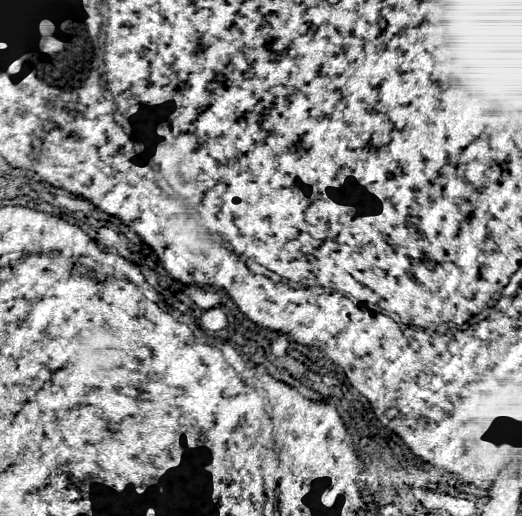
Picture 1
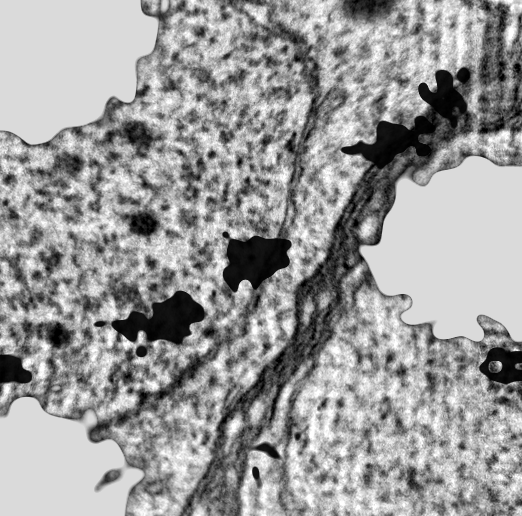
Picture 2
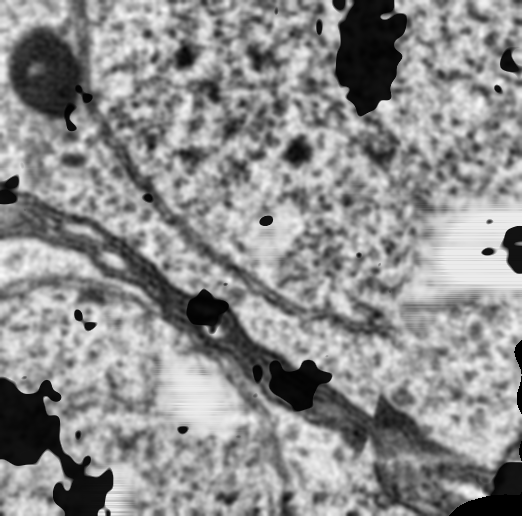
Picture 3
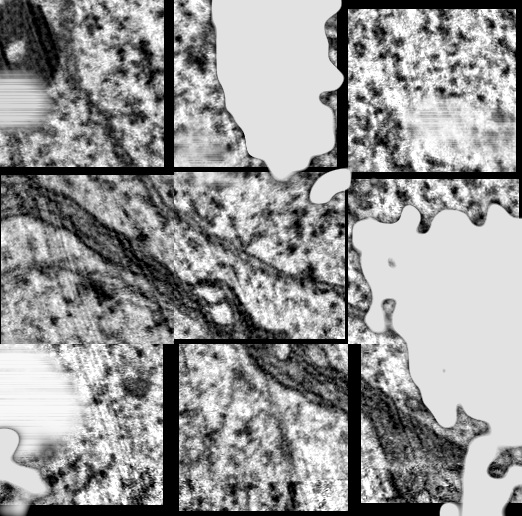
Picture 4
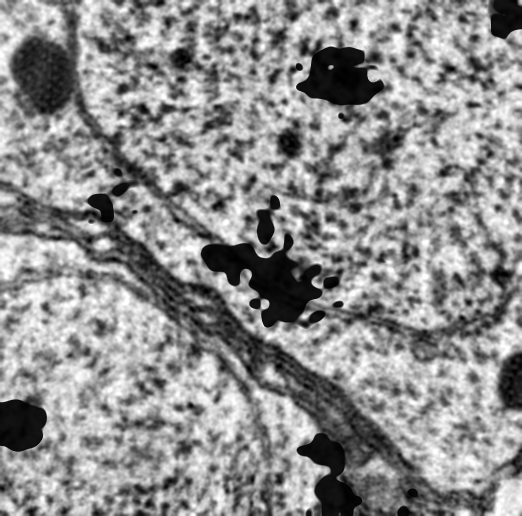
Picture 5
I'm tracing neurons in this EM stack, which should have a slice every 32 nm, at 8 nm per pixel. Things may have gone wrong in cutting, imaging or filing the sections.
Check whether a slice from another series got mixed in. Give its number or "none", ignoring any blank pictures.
none

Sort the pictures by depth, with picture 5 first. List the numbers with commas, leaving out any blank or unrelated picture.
5, 2, 3, 1, 4

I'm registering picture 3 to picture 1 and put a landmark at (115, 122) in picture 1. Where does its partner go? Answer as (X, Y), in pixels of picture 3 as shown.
(108, 144)

